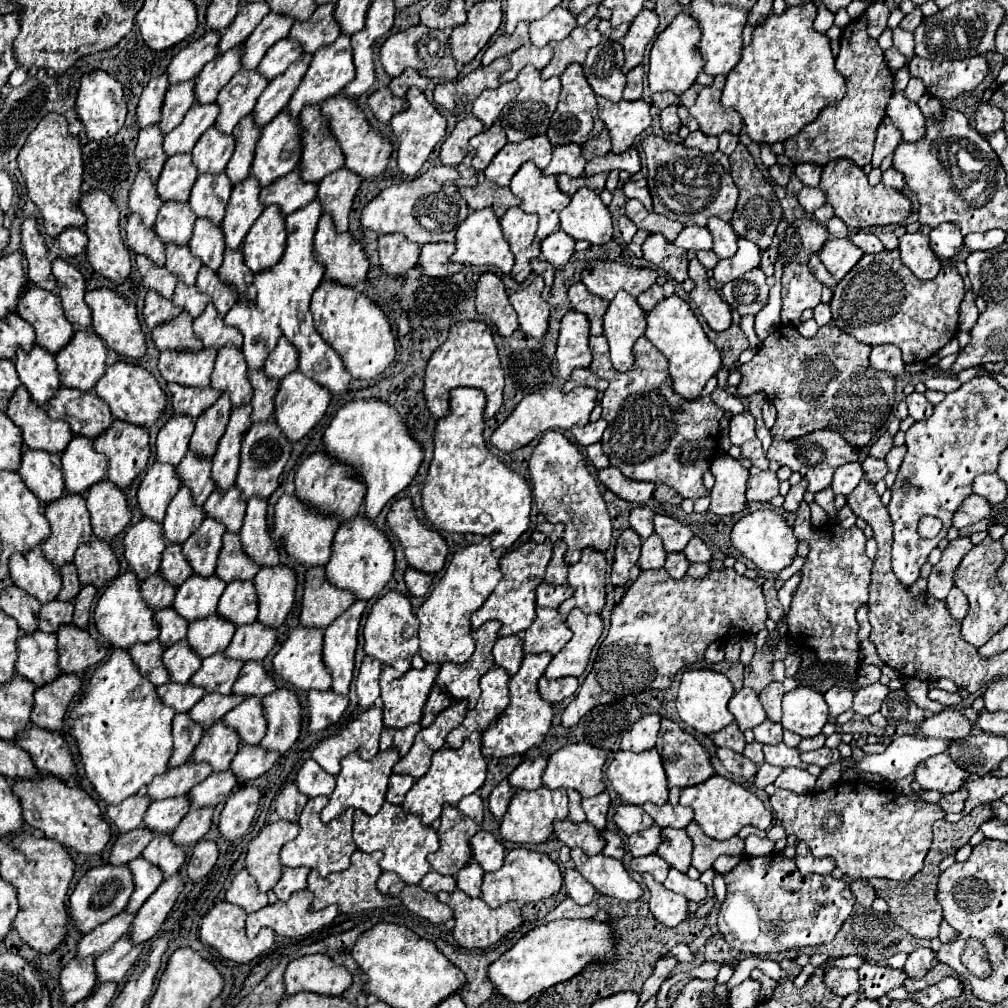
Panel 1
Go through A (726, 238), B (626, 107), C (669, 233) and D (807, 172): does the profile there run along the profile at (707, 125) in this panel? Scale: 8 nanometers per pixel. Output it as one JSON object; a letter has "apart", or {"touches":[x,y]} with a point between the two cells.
{"A":"apart","B":"apart","C":"apart","D":"apart"}

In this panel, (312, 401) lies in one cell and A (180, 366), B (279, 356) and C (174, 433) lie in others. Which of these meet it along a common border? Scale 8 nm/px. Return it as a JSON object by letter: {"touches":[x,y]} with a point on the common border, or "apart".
{"A":"apart","B":{"touches":[287,374]},"C":"apart"}

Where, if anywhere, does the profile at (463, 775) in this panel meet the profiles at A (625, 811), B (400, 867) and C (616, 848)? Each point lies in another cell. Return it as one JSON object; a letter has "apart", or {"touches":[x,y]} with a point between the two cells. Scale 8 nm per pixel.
{"A":"apart","B":{"touches":[415,813]},"C":"apart"}

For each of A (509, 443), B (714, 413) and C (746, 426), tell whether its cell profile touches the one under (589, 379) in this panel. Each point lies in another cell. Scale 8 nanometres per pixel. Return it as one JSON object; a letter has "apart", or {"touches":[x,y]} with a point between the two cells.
{"A":{"touches":[578,387]},"B":{"touches":[600,377]},"C":"apart"}

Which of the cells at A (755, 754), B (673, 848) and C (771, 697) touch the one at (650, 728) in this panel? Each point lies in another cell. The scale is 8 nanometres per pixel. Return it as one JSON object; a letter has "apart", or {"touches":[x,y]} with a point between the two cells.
{"A":"apart","B":"apart","C":"apart"}

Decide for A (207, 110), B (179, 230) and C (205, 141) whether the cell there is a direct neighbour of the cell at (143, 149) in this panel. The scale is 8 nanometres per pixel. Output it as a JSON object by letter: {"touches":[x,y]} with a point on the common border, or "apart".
{"A":{"touches":[163,147]},"B":"apart","C":"apart"}

